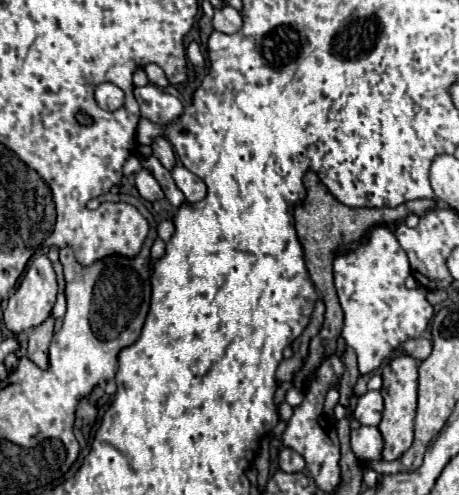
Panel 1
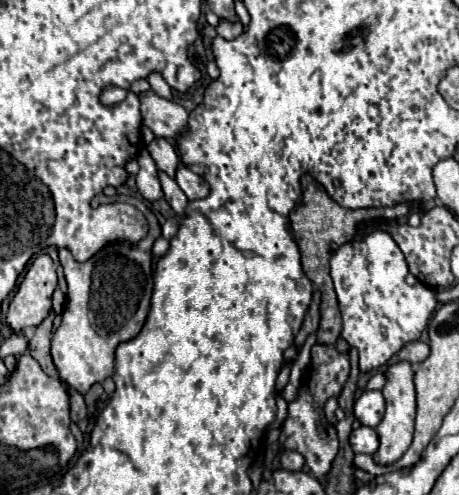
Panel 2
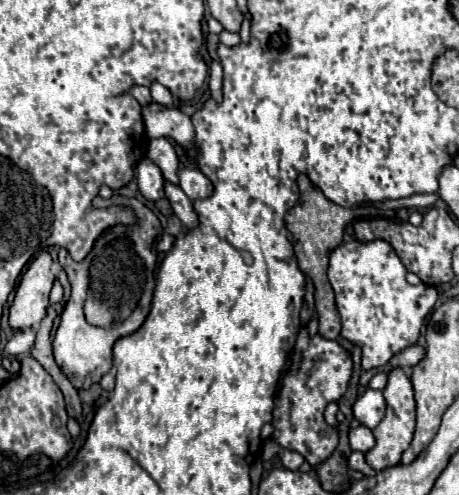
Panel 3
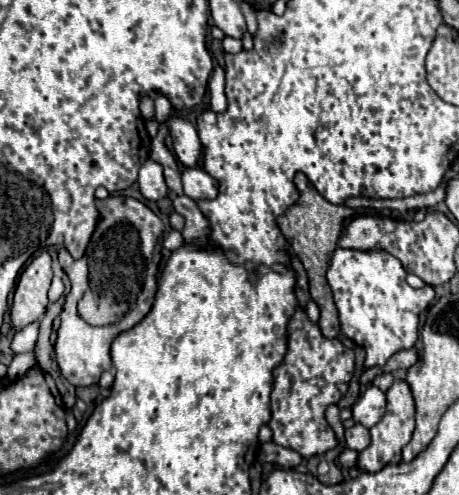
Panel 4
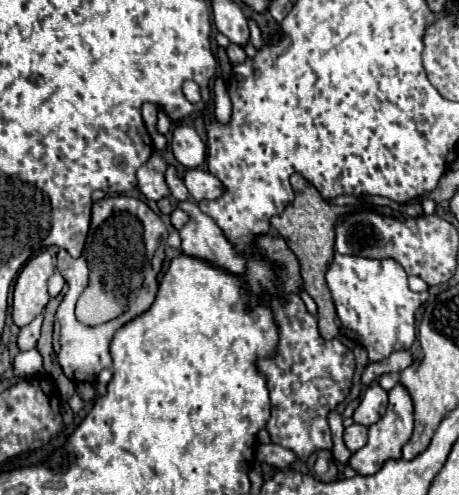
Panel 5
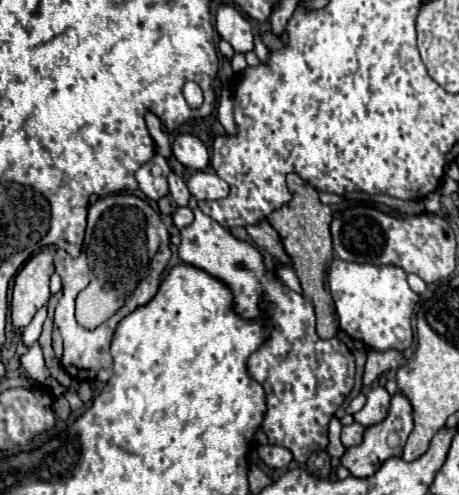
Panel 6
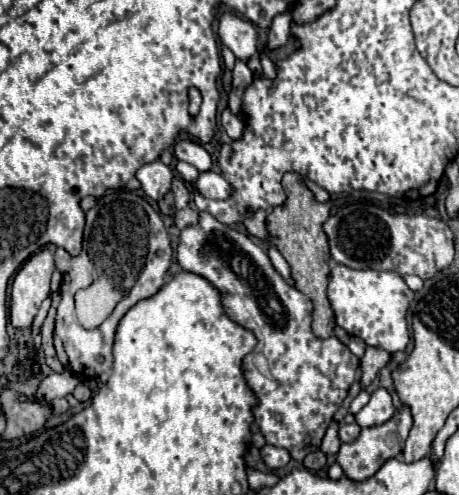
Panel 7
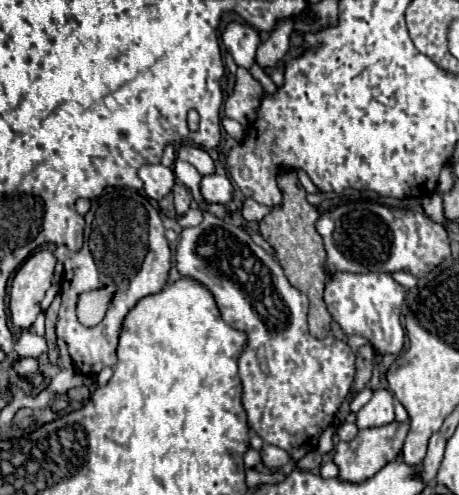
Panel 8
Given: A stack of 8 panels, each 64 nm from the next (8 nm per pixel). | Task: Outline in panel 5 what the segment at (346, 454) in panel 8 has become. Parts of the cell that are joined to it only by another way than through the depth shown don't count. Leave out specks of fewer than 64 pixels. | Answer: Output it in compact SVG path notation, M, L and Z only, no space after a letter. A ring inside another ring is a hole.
M396 384L390 392L390 404L388 404L388 410L386 414L382 416L380 422L372 424L368 428L368 444L364 448L360 448L358 452L352 454L350 458L350 466L358 472L358 474L376 474L384 462L388 460L400 460L402 458L402 446L410 440L412 436L412 428L414 428L414 404L412 404L412 398L408 394L408 390L402 386L402 384Z

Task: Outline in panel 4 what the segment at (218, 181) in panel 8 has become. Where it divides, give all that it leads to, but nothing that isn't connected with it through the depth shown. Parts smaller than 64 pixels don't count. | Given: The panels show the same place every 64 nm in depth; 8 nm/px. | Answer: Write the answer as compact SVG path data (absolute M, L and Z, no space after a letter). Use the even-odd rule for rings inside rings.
M186 168L182 172L182 186L184 186L184 194L190 196L192 200L216 198L218 194L216 180L208 176L202 168Z

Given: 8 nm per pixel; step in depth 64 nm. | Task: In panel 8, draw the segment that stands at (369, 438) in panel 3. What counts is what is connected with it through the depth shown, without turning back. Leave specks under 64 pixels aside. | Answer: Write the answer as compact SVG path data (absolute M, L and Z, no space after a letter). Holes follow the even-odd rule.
M344 422L344 424L338 424L338 426L336 426L336 436L338 436L340 440L352 440L356 434L358 434L358 426L356 426L356 424Z

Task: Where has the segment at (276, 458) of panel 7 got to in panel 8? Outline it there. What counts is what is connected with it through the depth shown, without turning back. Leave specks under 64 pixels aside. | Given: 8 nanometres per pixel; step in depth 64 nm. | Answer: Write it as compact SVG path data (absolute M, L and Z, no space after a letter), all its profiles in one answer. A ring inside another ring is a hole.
M264 444L262 450L260 450L260 456L262 456L262 462L264 462L268 468L282 468L282 466L290 460L288 452L284 452L282 448L272 446L272 444Z

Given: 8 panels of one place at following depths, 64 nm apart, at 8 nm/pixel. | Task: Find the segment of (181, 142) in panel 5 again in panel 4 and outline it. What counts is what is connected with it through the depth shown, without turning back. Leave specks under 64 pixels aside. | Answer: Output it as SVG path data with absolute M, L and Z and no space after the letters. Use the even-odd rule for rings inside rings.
M172 114L168 120L166 120L166 126L170 130L170 136L172 136L172 144L174 144L174 154L176 158L192 168L198 164L198 158L200 158L200 138L198 138L198 132L194 128L192 122L188 122L186 118L182 116L176 116Z

